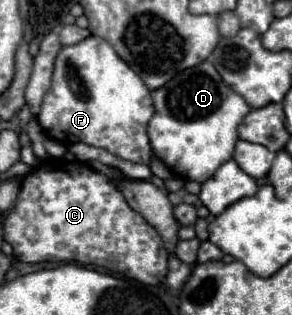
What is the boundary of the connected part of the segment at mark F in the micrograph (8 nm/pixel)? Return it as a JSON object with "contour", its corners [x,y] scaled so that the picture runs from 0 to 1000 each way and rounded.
{"contour":[[[312,111],[284,124],[284,137],[202,162],[182,263],[147,308],[127,378],[154,422],[188,448],[223,460],[318,460],[408,505],[503,524],[524,492],[503,441],[503,390],[524,359],[517,295],[476,238],[408,187],[360,124]]]}

